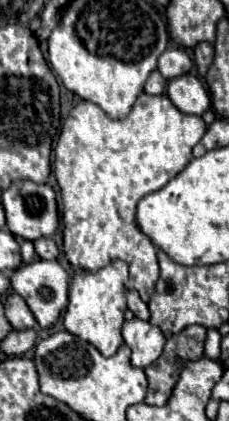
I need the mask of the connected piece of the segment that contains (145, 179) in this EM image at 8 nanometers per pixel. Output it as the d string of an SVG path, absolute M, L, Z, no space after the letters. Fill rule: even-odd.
M140 93L132 111L124 119L110 119L98 105L80 101L68 113L62 125L60 139L54 151L54 175L62 191L64 203L64 253L72 267L86 271L98 271L112 259L122 259L130 265L128 289L136 289L144 301L154 293L158 281L156 247L148 235L144 235L136 223L136 205L148 193L162 189L172 177L176 177L192 159L192 147L206 133L206 123L198 115L182 113L168 95Z

